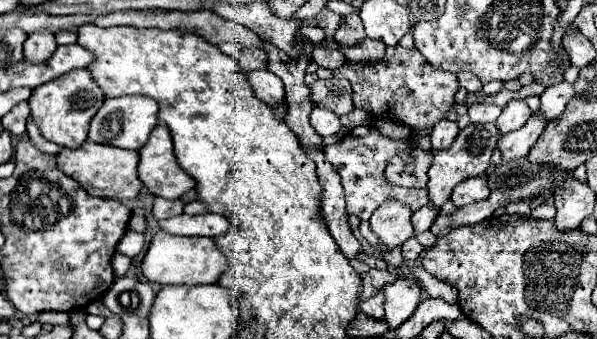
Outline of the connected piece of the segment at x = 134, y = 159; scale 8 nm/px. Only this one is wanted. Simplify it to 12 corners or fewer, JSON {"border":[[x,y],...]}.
{"border":[[84,142],[58,166],[88,194],[134,200],[138,152]]}

